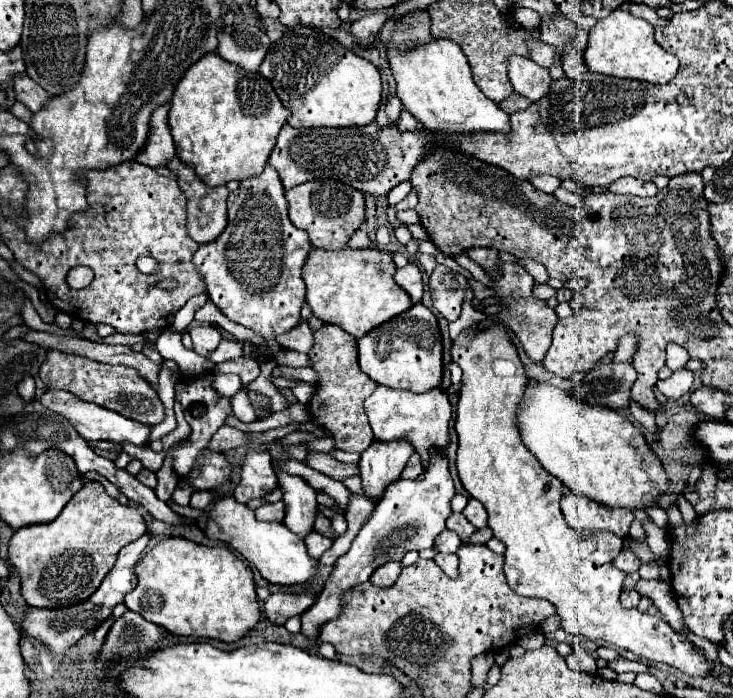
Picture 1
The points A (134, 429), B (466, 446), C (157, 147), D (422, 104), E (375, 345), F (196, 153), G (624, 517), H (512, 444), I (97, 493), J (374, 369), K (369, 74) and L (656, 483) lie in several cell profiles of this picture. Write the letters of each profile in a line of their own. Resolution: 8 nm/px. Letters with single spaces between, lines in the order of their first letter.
A
B H
C
D
E J
F
G
I
K
L

